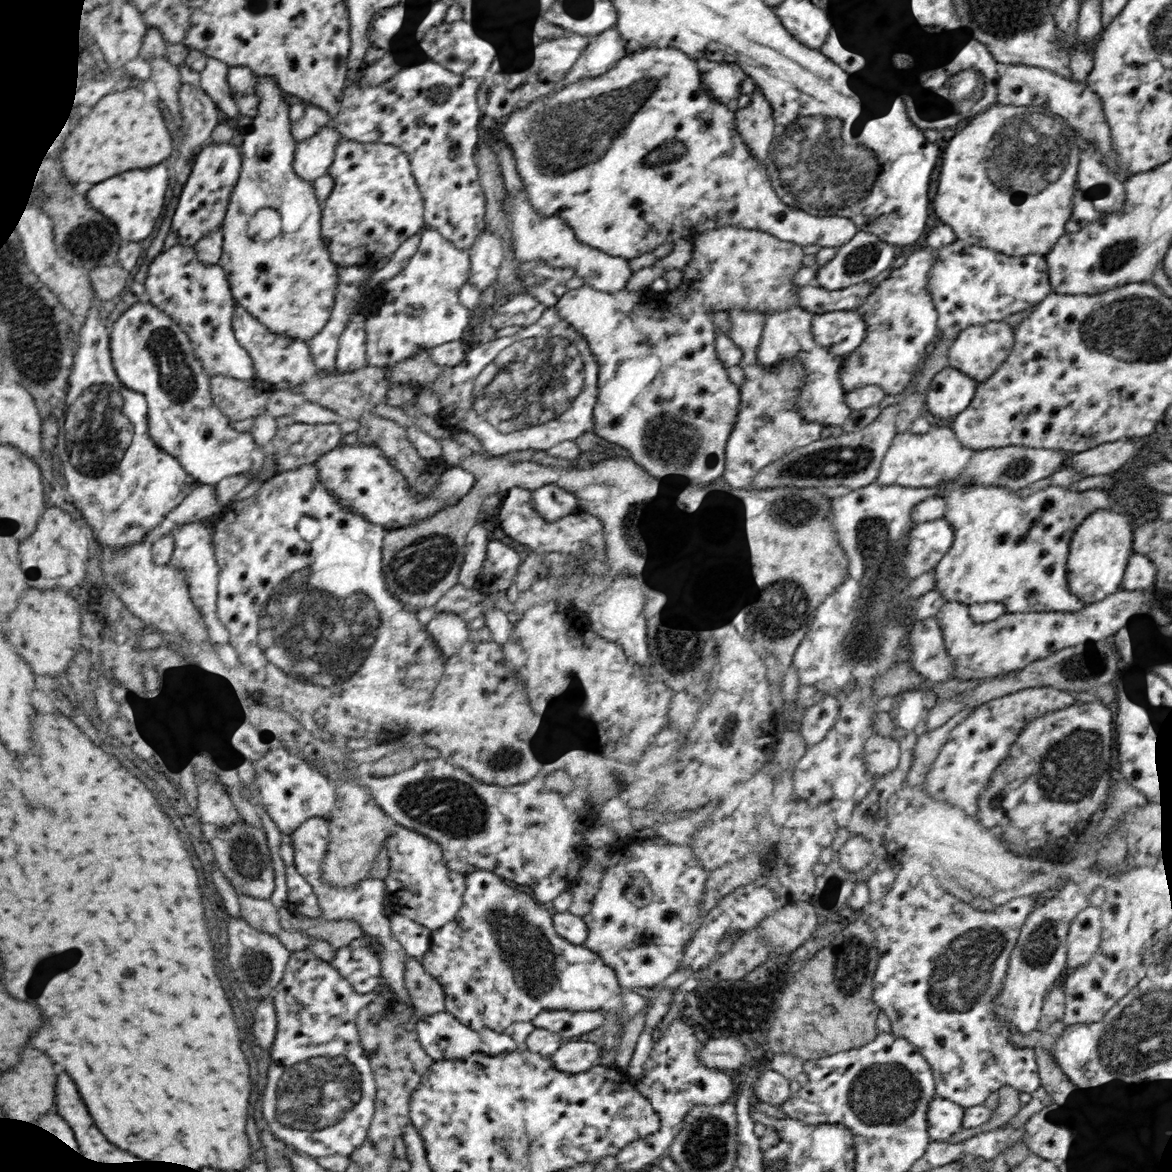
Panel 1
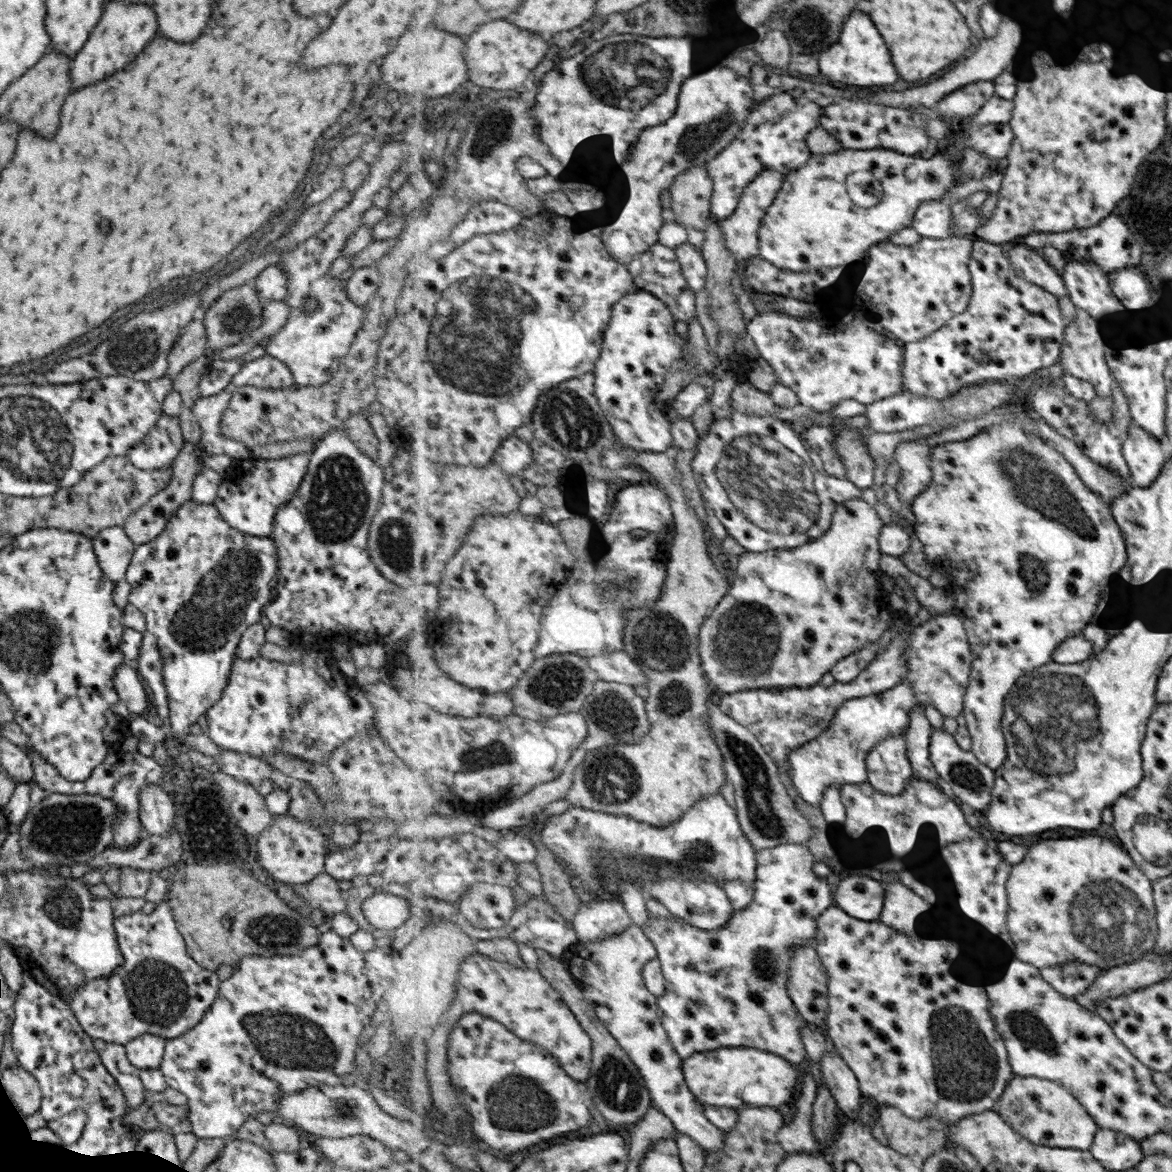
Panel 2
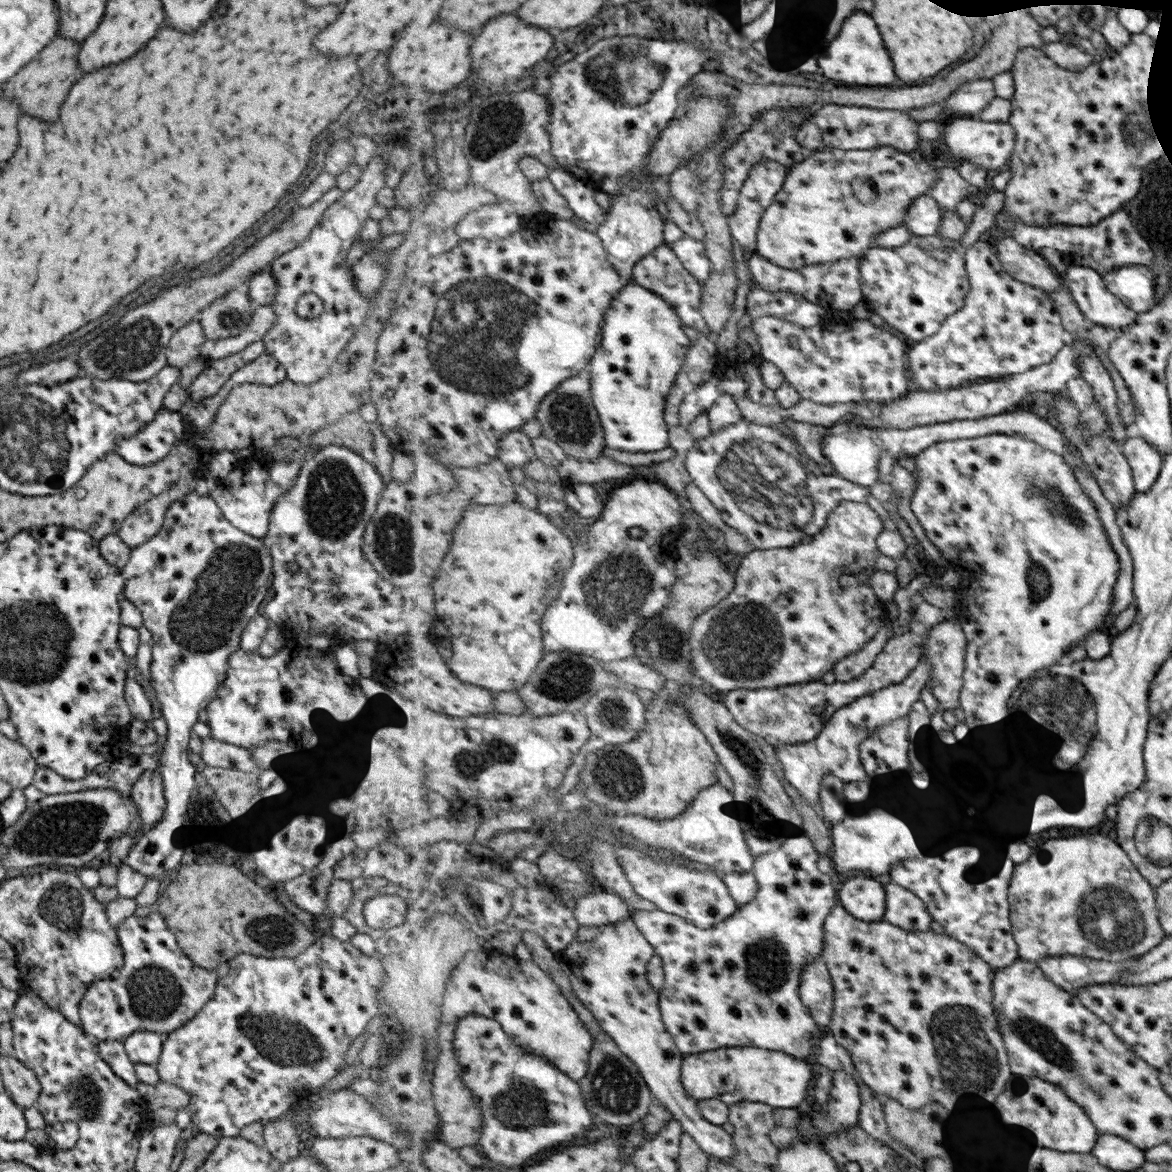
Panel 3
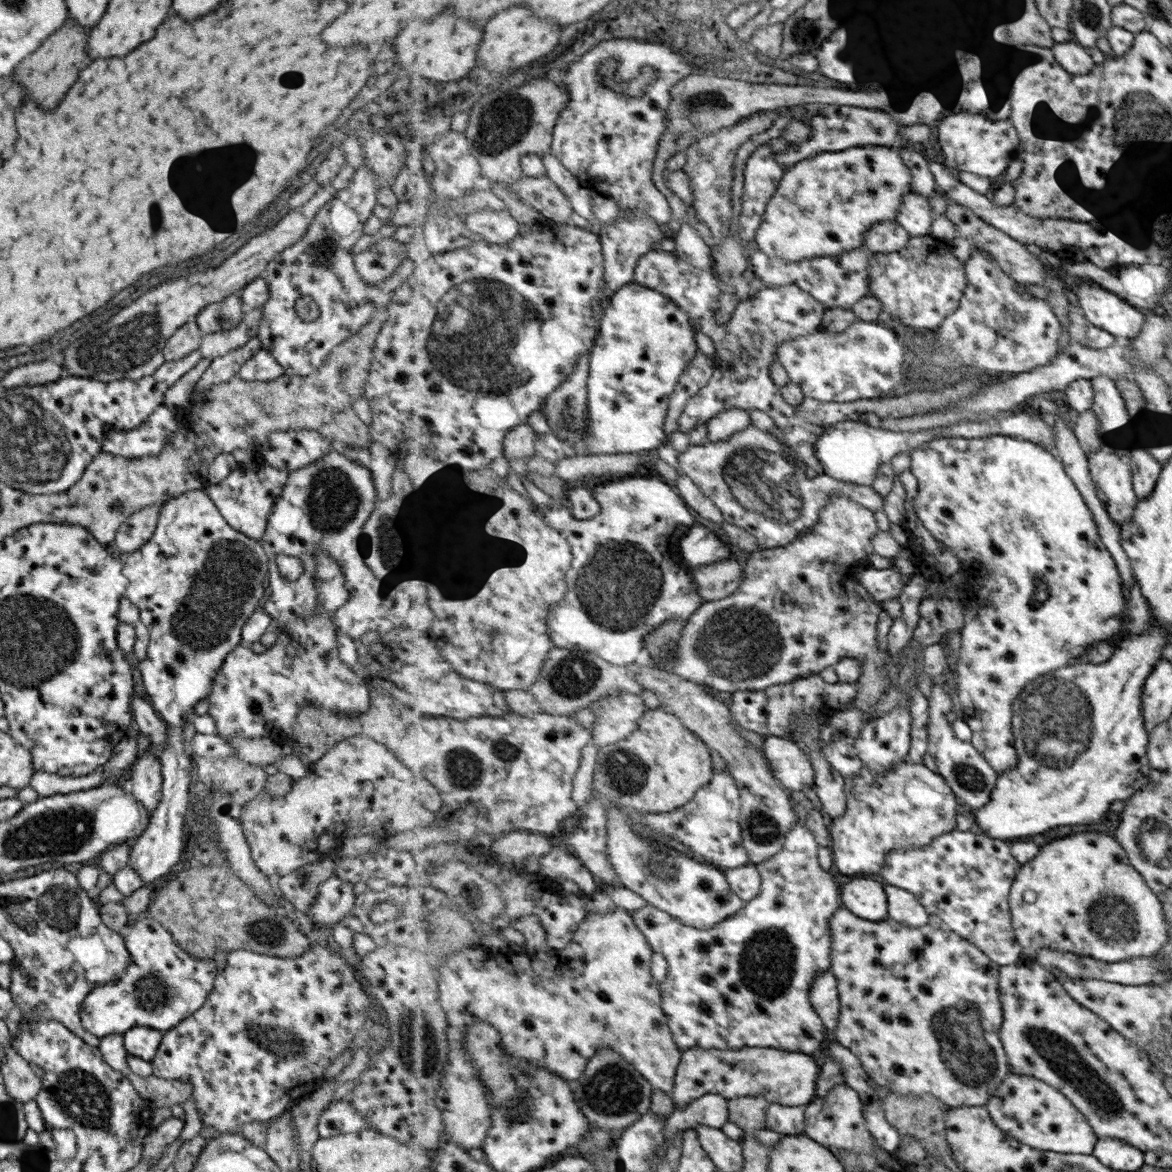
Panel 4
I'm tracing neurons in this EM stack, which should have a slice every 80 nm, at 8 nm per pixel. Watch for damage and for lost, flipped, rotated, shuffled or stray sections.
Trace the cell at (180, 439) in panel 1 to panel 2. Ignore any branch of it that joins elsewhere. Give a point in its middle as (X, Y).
(714, 107)

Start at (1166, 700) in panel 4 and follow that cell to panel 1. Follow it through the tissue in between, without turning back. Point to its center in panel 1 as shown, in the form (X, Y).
(808, 23)

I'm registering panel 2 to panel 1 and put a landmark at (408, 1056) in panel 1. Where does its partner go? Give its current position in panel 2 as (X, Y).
(88, 519)

